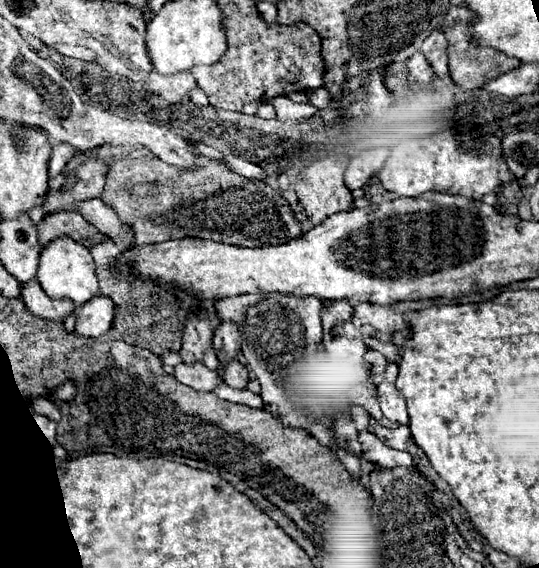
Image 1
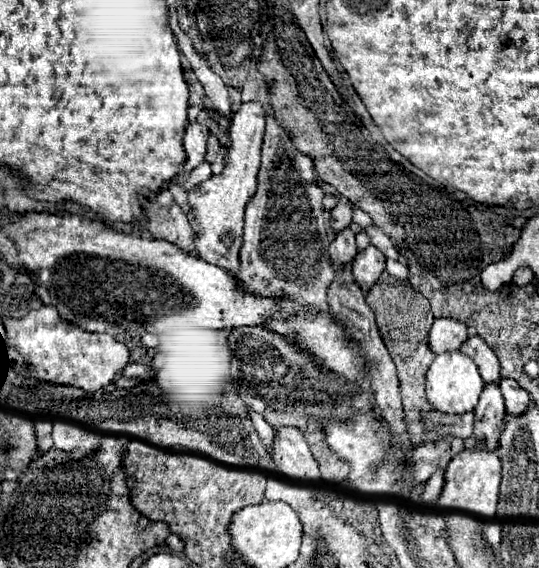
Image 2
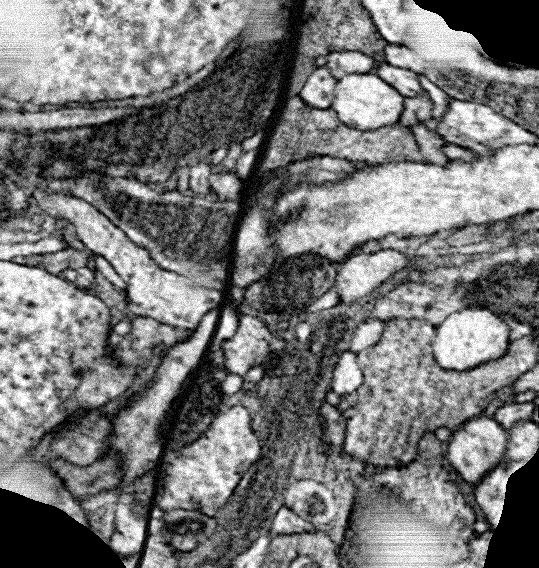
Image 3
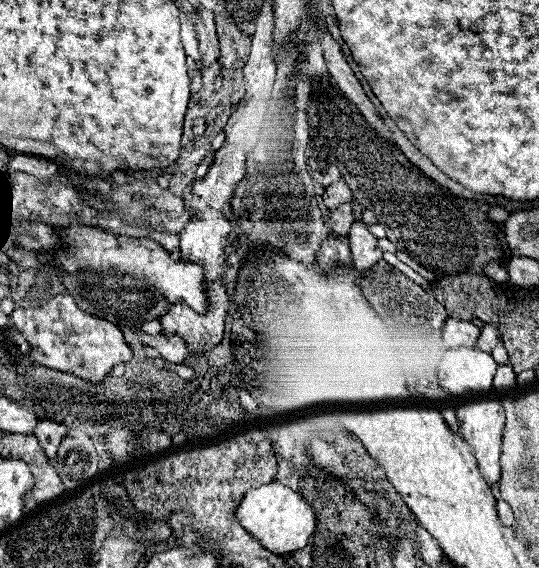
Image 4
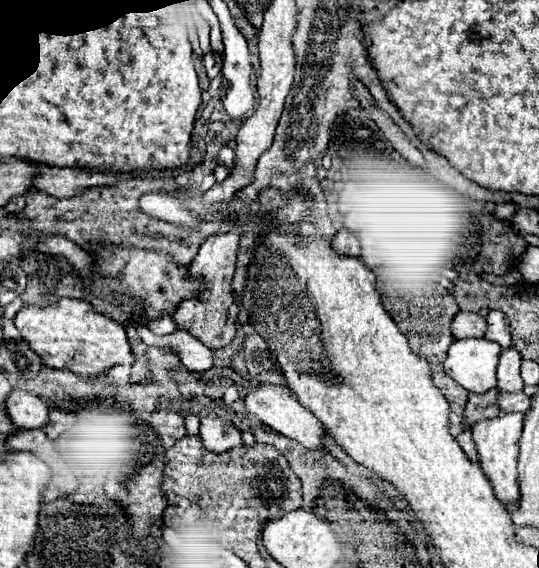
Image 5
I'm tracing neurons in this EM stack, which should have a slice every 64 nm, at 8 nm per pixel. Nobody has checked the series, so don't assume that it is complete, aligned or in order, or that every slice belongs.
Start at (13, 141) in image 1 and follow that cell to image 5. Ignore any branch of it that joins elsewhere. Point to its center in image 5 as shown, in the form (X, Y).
(498, 441)

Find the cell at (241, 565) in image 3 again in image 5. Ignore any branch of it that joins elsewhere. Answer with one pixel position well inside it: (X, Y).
(27, 412)

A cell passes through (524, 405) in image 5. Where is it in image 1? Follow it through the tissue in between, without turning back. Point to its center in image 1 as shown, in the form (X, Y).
(57, 223)

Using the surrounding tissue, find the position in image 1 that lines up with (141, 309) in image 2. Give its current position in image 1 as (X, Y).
(387, 230)

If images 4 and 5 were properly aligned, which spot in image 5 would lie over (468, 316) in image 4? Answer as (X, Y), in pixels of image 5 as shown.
(477, 309)

